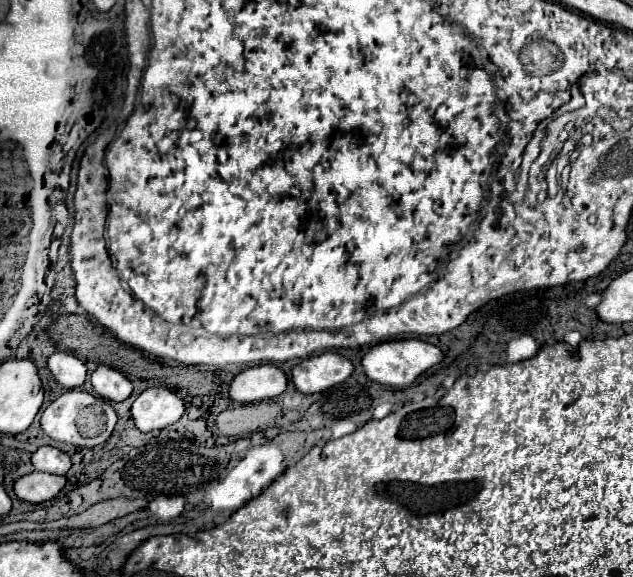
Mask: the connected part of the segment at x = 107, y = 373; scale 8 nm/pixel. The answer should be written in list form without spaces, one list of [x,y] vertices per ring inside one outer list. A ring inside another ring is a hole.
[[[98,366],[92,372],[90,382],[94,386],[94,392],[110,402],[122,402],[132,394],[132,382],[110,366]]]

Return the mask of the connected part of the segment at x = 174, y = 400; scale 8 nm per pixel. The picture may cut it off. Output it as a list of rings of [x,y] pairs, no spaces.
[[[166,386],[144,390],[132,404],[132,418],[142,432],[172,426],[184,414],[184,400]]]

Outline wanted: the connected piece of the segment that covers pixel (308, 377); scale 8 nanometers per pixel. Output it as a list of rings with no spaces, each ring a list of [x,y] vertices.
[[[324,352],[318,356],[304,358],[298,366],[290,370],[290,378],[300,392],[314,394],[330,386],[342,384],[352,372],[354,366],[348,358],[344,358],[342,354]]]

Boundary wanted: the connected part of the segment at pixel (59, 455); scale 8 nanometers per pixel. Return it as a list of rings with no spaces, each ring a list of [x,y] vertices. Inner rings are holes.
[[[54,446],[38,448],[32,454],[32,464],[34,464],[34,470],[38,472],[50,472],[50,474],[60,474],[60,476],[64,476],[72,466],[70,456]]]

